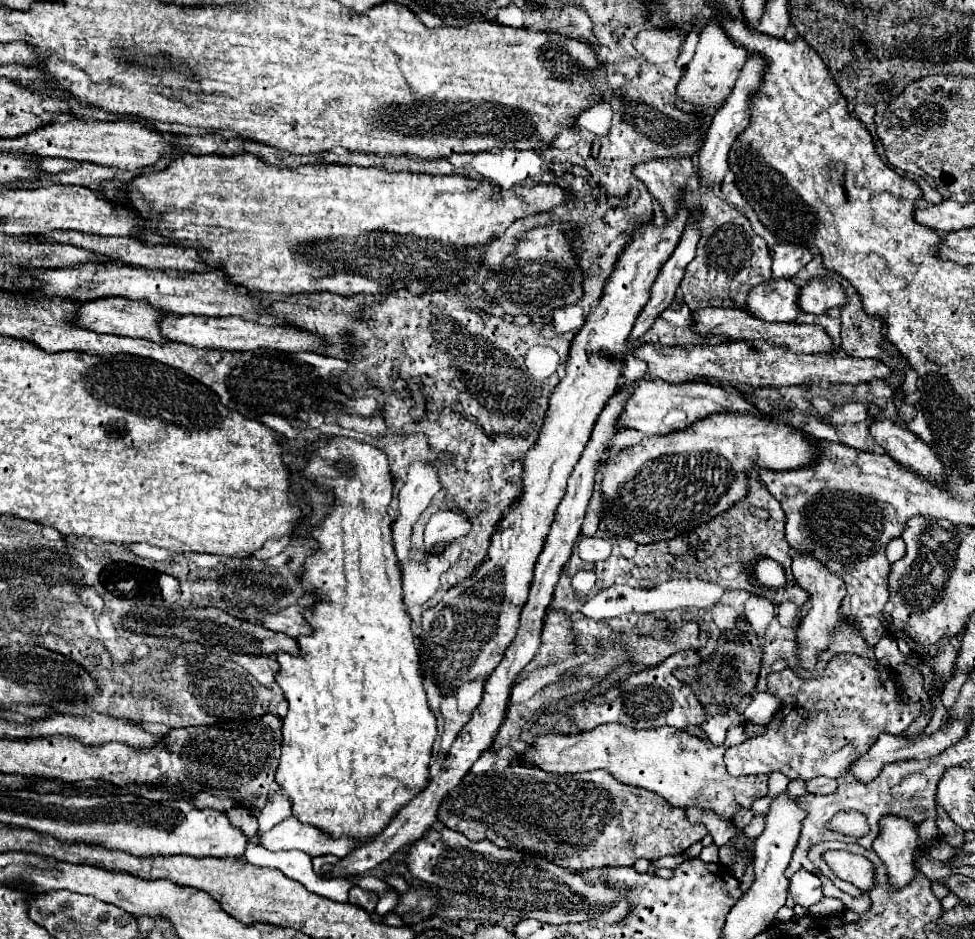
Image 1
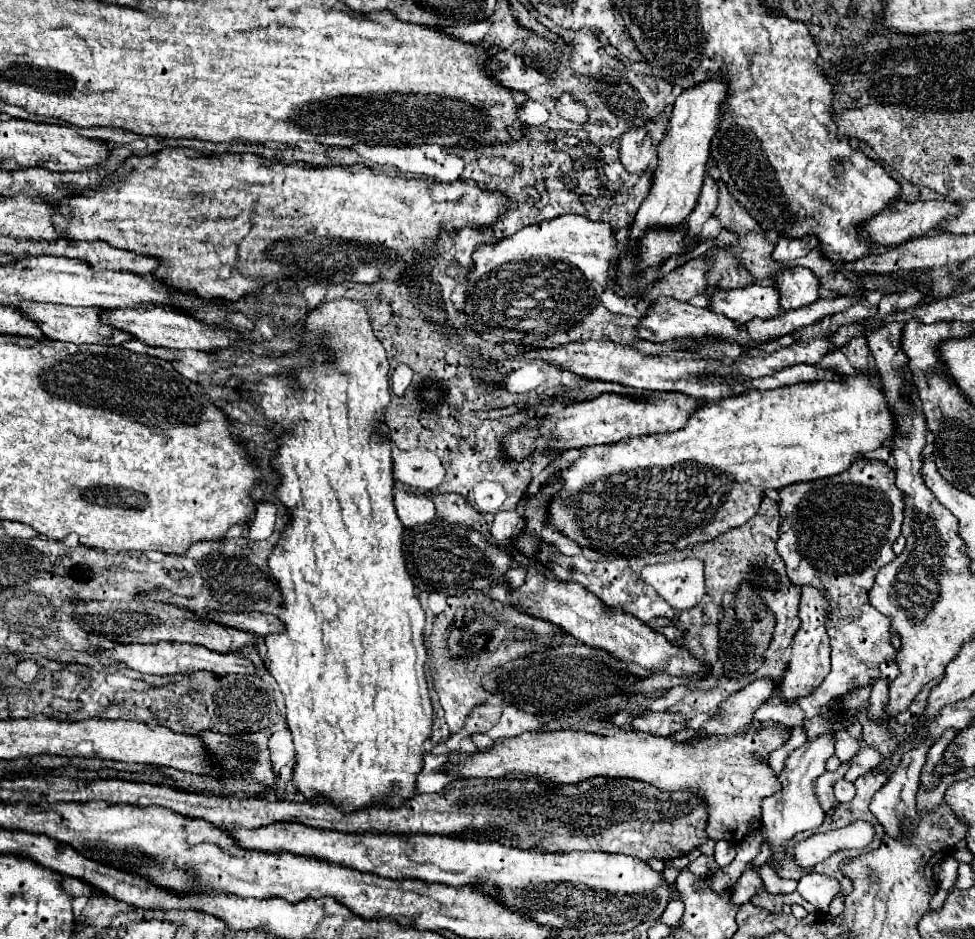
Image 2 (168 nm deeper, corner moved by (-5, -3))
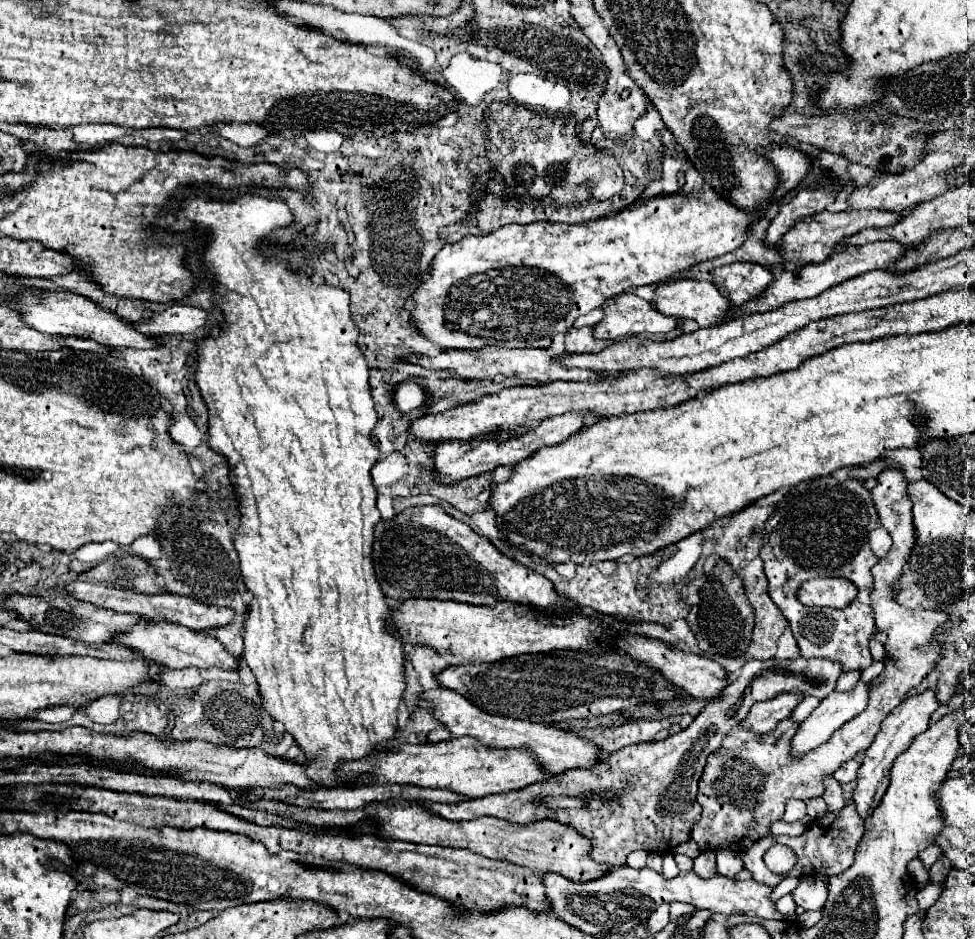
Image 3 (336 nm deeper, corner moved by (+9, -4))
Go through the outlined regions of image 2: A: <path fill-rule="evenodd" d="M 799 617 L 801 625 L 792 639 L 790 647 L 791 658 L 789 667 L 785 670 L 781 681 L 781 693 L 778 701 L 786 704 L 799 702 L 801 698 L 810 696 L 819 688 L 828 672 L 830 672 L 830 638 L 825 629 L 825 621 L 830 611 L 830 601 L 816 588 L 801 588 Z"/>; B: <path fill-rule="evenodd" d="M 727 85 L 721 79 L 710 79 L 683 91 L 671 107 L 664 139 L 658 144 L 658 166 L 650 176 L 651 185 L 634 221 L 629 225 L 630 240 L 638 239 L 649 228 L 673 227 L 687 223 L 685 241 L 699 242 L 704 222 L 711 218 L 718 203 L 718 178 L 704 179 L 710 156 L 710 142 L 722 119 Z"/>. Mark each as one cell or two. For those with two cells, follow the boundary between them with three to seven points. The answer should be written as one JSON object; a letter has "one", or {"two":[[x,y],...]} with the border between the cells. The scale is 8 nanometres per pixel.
{"A":"one","B":{"two":[[705,179],[695,206],[686,219],[687,222]]}}

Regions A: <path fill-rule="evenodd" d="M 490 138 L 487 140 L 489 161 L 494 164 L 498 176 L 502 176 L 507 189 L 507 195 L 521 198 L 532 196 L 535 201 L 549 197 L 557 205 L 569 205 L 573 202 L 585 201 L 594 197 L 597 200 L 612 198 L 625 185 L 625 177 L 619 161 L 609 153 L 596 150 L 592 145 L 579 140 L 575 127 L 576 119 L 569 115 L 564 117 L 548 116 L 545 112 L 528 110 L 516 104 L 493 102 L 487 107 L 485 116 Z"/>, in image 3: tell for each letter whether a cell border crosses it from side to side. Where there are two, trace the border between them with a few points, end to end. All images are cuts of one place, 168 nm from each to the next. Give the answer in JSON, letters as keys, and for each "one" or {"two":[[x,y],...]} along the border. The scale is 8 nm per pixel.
{"A":"one"}

